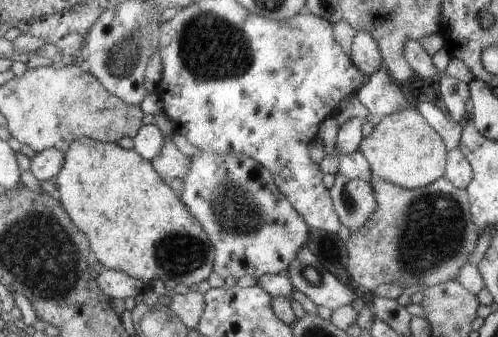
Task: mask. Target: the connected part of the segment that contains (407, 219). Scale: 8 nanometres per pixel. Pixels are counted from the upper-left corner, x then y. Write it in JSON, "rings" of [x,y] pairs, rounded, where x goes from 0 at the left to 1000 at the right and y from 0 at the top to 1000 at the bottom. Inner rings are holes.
{"rings":[[[888,522],[865,546],[837,561],[815,561],[765,531],[745,534],[743,543],[757,611],[729,665],[729,677],[701,685],[699,709],[693,715],[693,801],[705,840],[723,855],[725,866],[747,866],[769,840],[797,843],[811,861],[831,843],[851,855],[886,843],[894,831],[914,831],[918,801],[940,780],[940,760],[952,742],[962,697],[944,635],[938,567],[914,558]]]}

